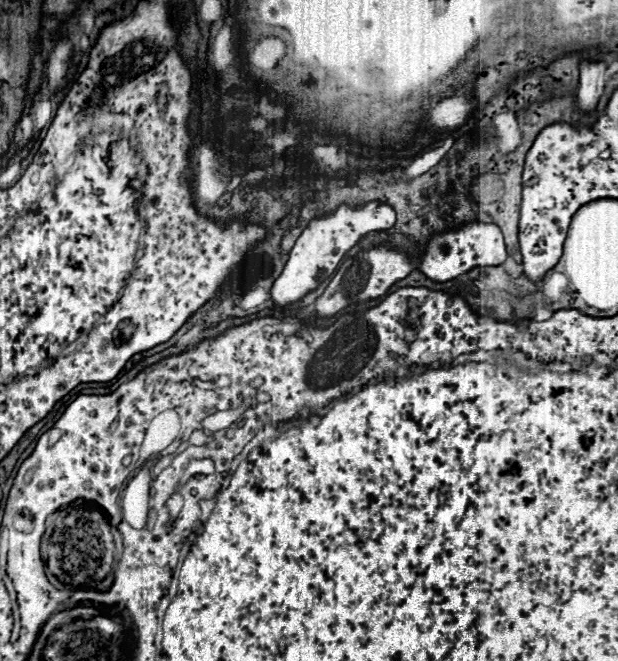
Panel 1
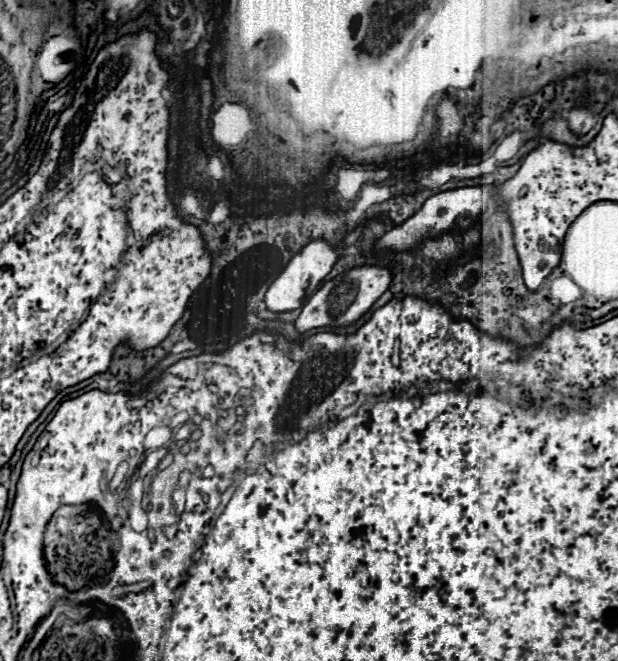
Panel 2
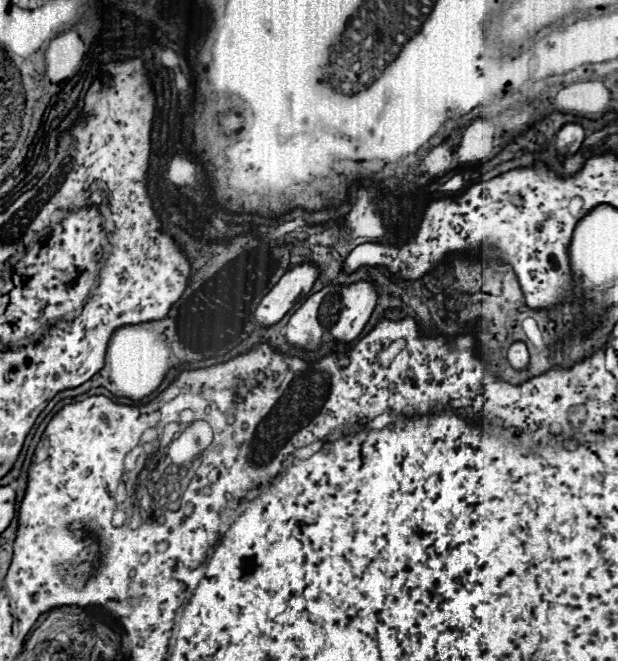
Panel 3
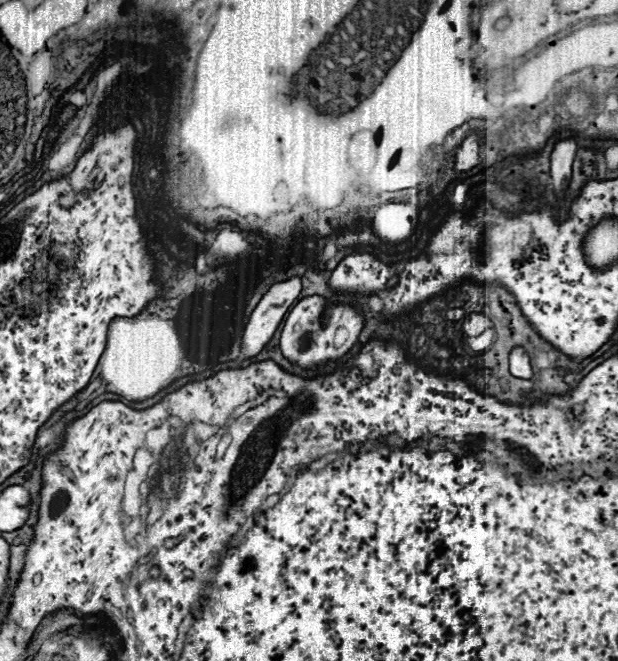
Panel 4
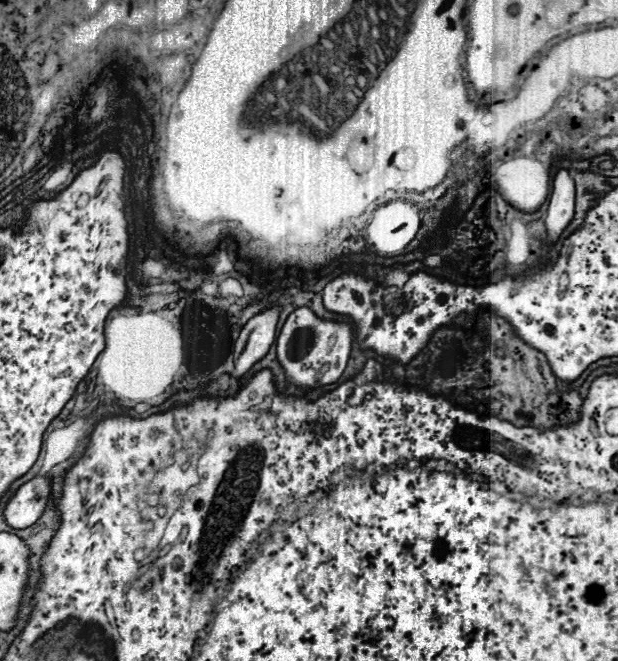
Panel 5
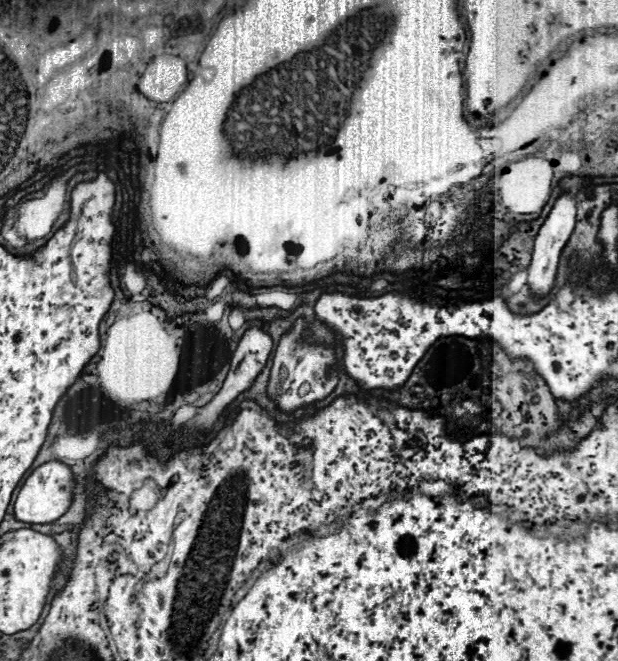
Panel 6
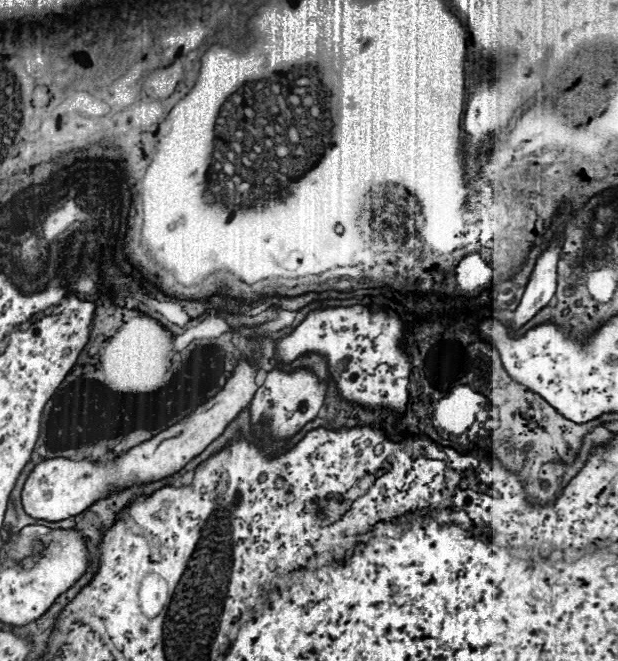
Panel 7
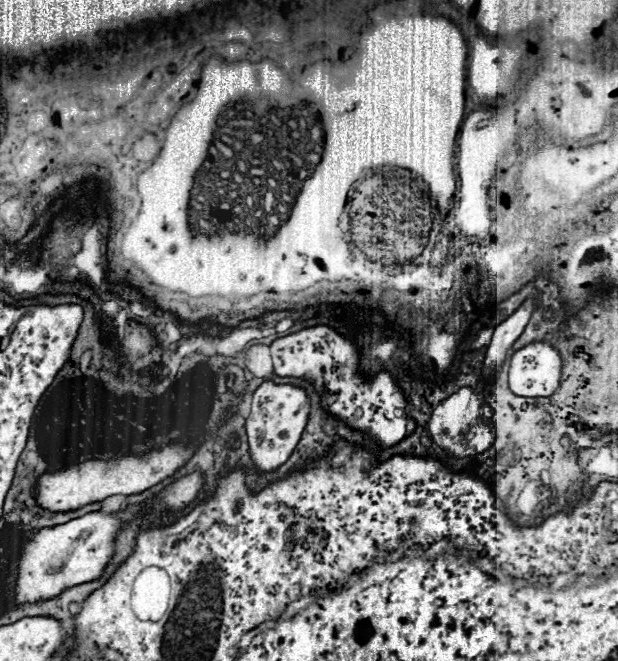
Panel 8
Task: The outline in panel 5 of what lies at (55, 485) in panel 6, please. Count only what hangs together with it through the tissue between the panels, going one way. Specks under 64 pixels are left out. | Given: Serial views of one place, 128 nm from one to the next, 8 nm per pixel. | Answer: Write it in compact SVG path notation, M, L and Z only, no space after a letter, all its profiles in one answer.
M36 476L16 490L4 510L4 518L10 528L20 530L38 522L48 504L48 486L50 480L46 476Z

